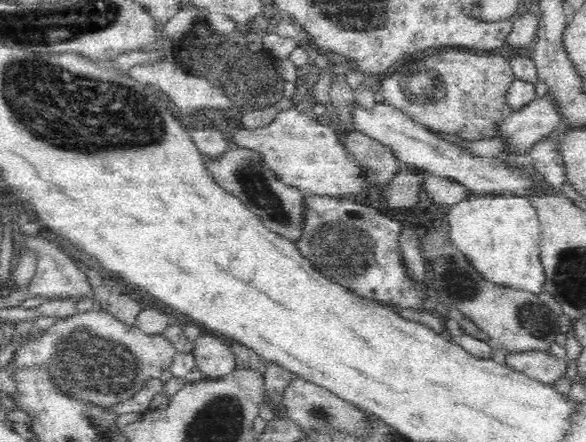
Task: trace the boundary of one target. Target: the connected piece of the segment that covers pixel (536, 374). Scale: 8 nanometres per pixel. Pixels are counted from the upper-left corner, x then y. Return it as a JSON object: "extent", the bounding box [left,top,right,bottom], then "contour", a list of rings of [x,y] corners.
{"extent":[505,350,567,385],"contour":[[[529,350],[527,352],[508,352],[505,364],[517,372],[542,382],[554,385],[567,374],[567,359],[555,357],[548,351]]]}

